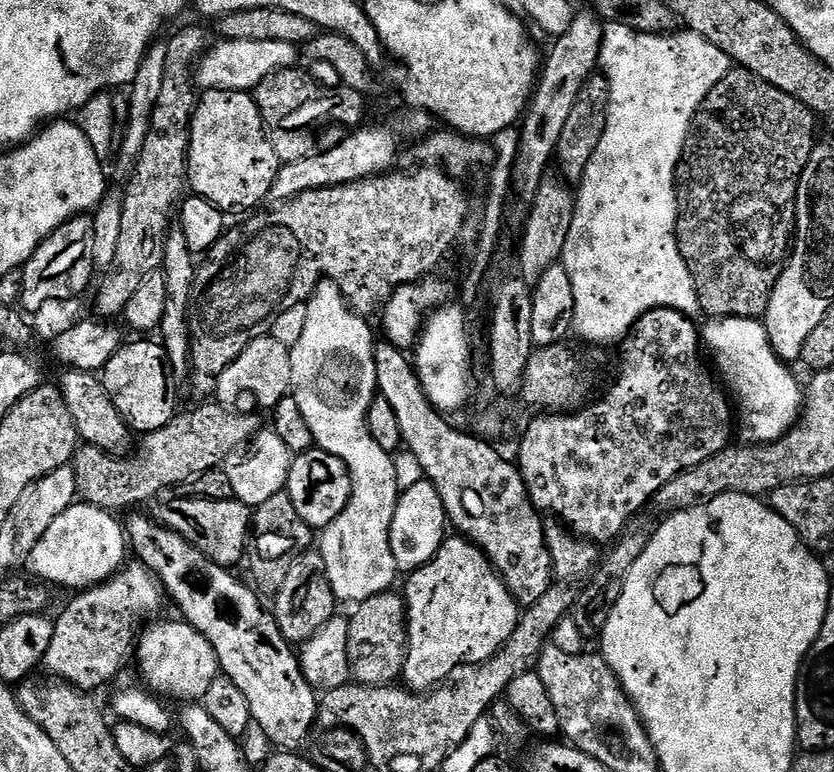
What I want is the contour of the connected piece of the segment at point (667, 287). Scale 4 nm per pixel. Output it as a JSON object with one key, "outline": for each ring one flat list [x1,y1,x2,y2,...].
{"outline":[[613,24,603,25,603,36,600,39,600,52,598,68,605,80,608,81,608,113,605,116,604,133,598,142,594,154,588,159,584,167,584,175,578,181,578,191,574,199,576,208,572,211,572,221,564,239,564,254,562,263,566,274,570,274,570,286,574,286,574,306,570,315,570,324,576,327,580,336,585,336,585,341,616,340,623,341,636,327,636,321,641,316,646,316,658,308,673,308,692,318,700,312,698,294,694,286,694,278,686,266,686,262,680,253,680,247,676,241,676,163,680,161,680,152,684,149,684,143,688,137,688,131,692,128,692,119,700,109,700,103,710,94,710,90,726,74,732,71,734,61,726,55,721,48,714,46,714,42,706,42,696,32,687,30,673,30,667,34,658,32,639,32,632,30,630,26]]}

